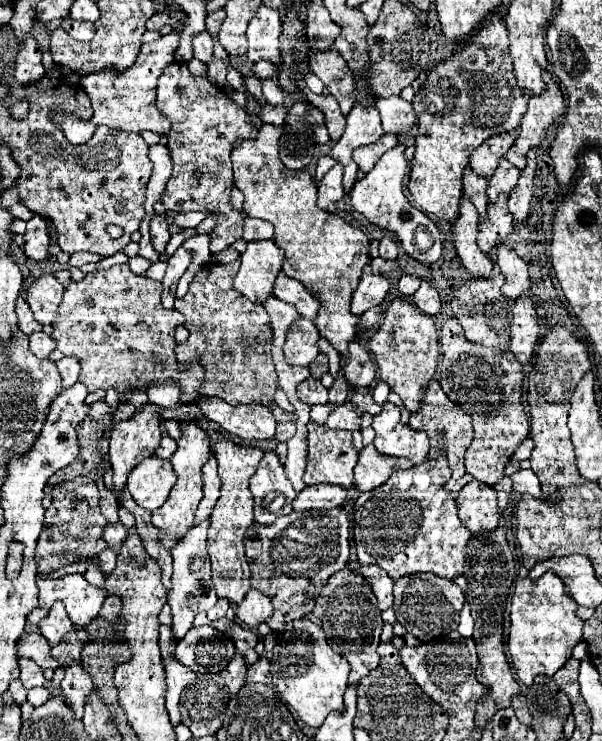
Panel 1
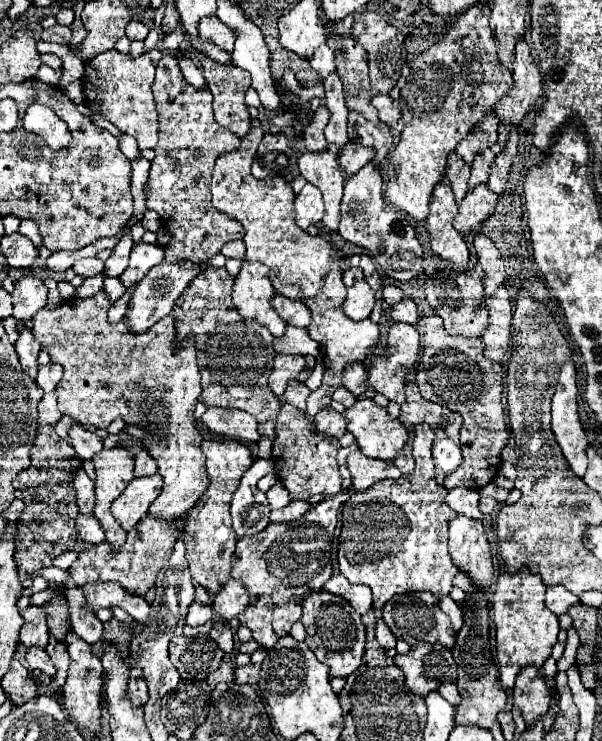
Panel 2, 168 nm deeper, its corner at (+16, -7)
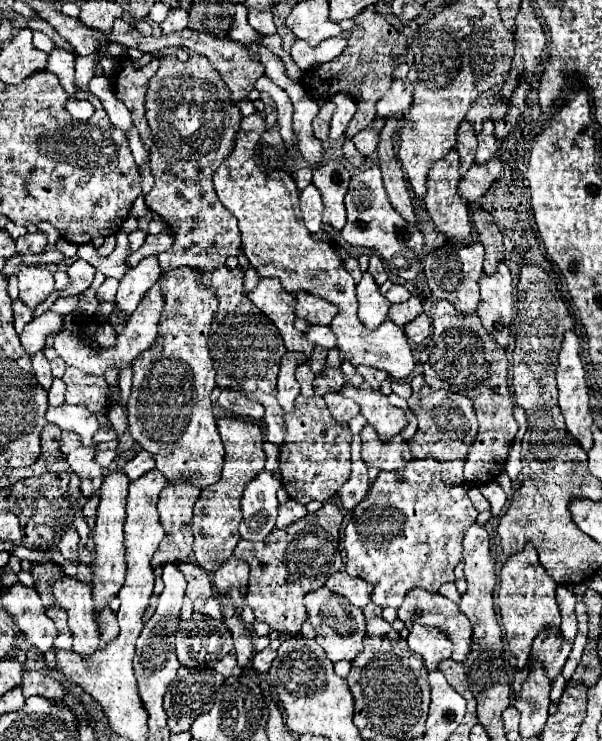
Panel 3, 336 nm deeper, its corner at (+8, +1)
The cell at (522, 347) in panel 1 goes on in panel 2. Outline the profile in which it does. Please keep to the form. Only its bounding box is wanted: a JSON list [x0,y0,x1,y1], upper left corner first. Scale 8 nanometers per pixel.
[482,286,512,362]

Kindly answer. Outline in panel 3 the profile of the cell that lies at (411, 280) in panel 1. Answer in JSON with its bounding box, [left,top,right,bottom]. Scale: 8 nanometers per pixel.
[386,284,410,302]

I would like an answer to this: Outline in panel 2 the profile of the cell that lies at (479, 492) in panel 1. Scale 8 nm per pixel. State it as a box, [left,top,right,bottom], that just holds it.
[448,514,492,592]

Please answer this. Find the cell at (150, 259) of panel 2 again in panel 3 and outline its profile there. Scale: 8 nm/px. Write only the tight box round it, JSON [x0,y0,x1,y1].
[116,254,162,314]

